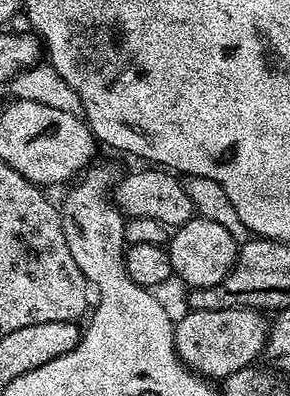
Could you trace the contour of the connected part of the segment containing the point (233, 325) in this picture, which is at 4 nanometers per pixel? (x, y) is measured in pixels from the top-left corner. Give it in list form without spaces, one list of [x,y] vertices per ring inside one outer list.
[[[230,306],[220,310],[191,310],[175,322],[175,353],[186,369],[208,380],[222,380],[241,368],[258,363],[267,348],[269,318],[266,313],[245,306]]]

